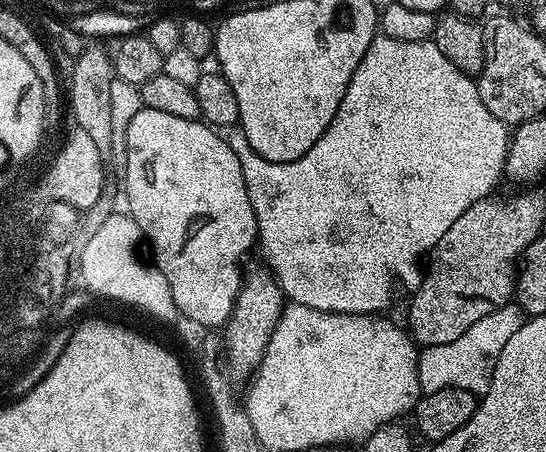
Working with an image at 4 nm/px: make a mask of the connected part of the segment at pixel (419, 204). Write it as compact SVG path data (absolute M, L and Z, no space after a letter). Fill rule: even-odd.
M378 36L370 48L366 48L366 56L362 56L362 64L358 64L346 88L346 96L342 96L342 104L338 104L338 112L334 112L334 120L330 120L326 132L310 152L289 162L271 162L250 148L250 140L246 140L243 130L233 129L227 139L230 148L234 148L234 156L238 156L238 164L242 164L242 176L246 176L246 192L250 192L250 204L256 217L258 246L264 249L268 257L267 269L274 275L285 299L297 306L318 308L318 312L356 314L356 302L384 302L384 282L388 282L392 274L404 274L404 278L408 278L408 250L422 250L427 255L466 208L495 191L492 189L502 182L510 130L498 116L494 116L494 112L490 112L490 108L486 108L486 104L482 104L473 75L454 68L435 42L403 42Z

